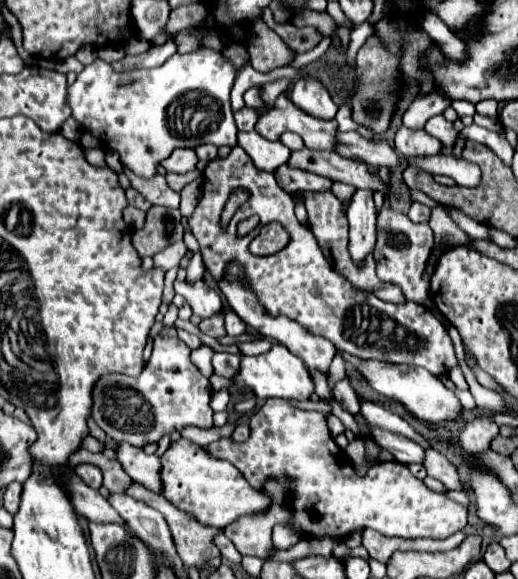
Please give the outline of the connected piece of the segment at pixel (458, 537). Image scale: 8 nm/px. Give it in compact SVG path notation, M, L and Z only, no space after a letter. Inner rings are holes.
M373 529L363 531L363 547L369 555L381 563L387 563L395 551L449 551L455 549L465 539L465 533L459 531L443 541L437 539L401 539L401 537L385 537Z

